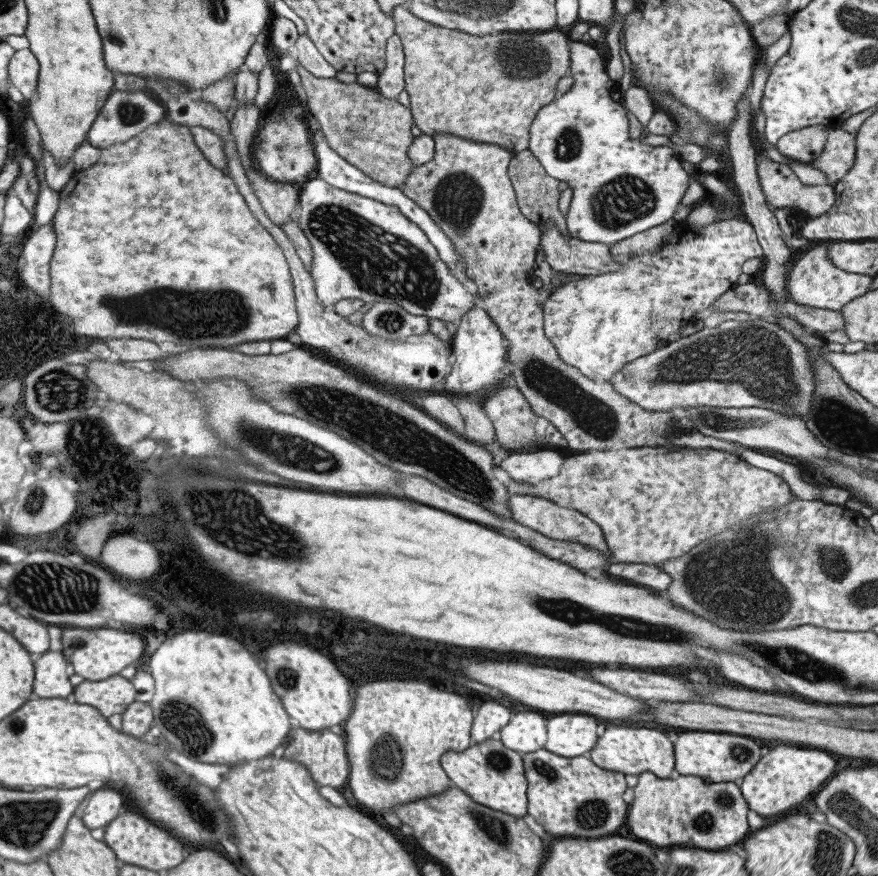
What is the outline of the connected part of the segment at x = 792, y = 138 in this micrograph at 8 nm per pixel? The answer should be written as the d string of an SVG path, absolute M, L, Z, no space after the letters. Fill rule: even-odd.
M823 125L803 127L780 136L774 147L789 160L809 163L821 154L827 133Z

